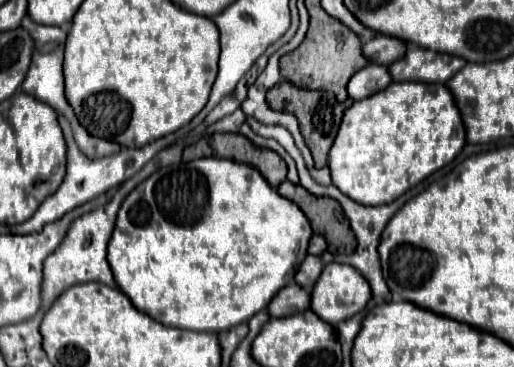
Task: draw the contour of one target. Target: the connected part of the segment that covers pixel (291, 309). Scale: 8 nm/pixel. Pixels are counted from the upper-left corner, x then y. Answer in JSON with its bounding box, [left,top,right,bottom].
[268,282,310,318]

